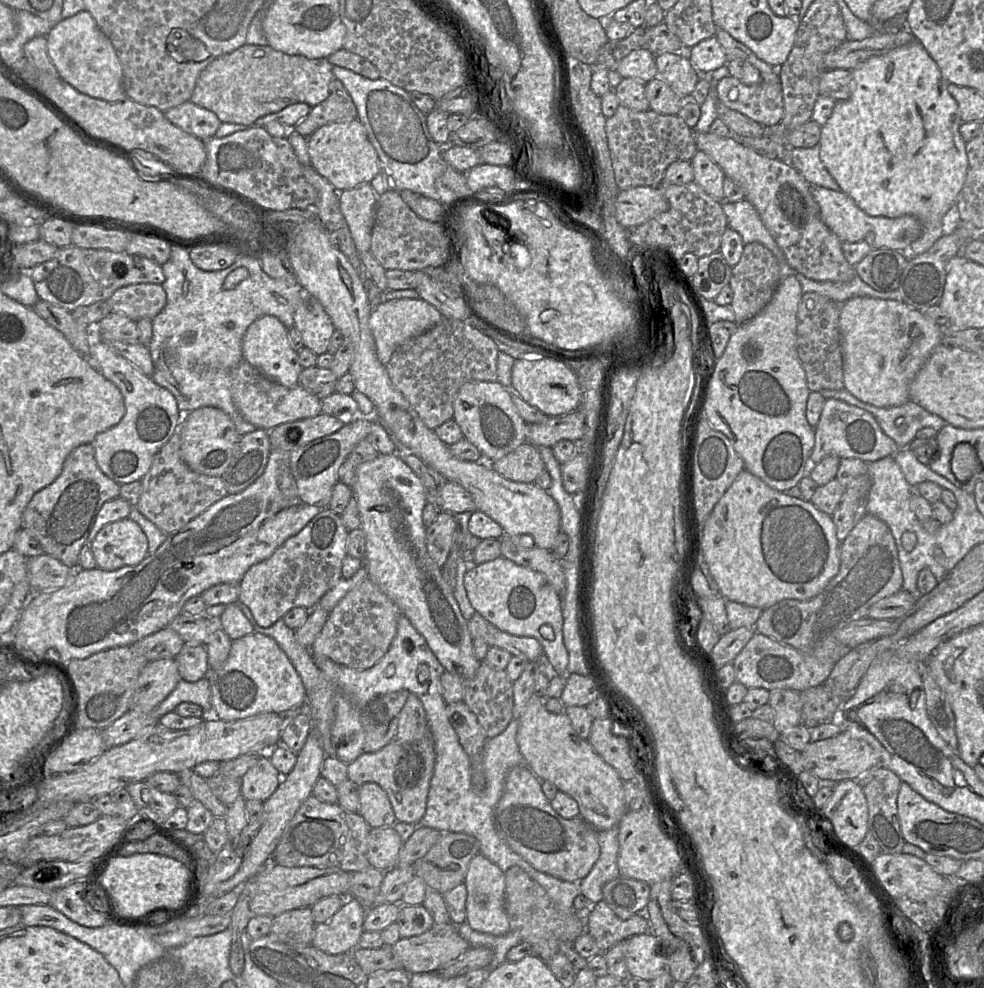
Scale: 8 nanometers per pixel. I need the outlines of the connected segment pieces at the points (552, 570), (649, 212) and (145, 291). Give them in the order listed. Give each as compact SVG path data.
M503 533L498 540L502 557L543 574L553 589L562 593L565 588L565 574L561 561L551 550L535 546L530 535L510 536Z
M635 187L619 192L615 201L615 218L623 228L634 229L668 208L659 187Z
M138 283L117 289L109 299L112 312L137 321L159 314L166 304L166 292L160 284Z

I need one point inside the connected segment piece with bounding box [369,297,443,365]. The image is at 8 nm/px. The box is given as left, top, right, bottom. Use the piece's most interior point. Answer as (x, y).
(394, 322)

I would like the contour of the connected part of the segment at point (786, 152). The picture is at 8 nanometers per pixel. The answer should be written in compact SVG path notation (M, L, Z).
M820 147L783 149L783 161L794 168L811 186L841 191L839 185L820 160Z

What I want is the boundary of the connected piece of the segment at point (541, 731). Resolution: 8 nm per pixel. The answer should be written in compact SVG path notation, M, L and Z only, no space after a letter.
M534 694L528 701L524 712L519 718L516 740L523 756L524 764L541 780L553 783L559 791L576 800L581 818L587 821L597 831L606 831L618 826L627 812L623 783L618 772L608 765L593 749L588 739L582 739L574 730L566 714L553 714L545 707L545 700Z

